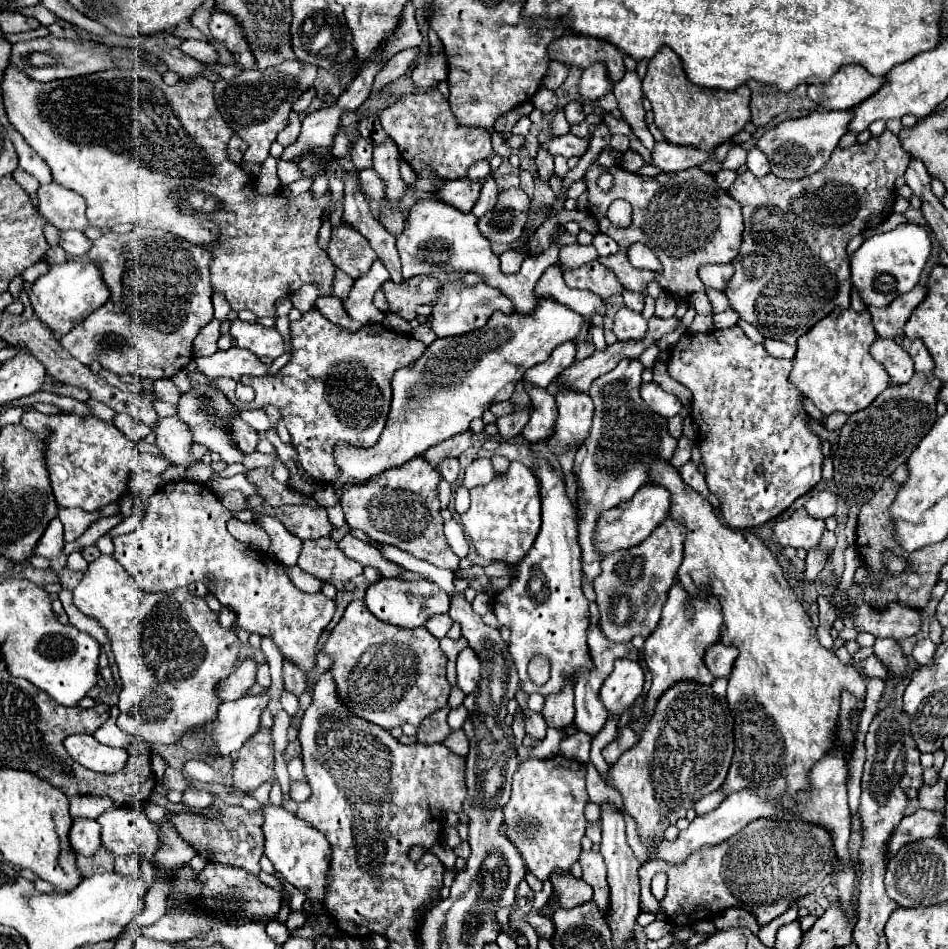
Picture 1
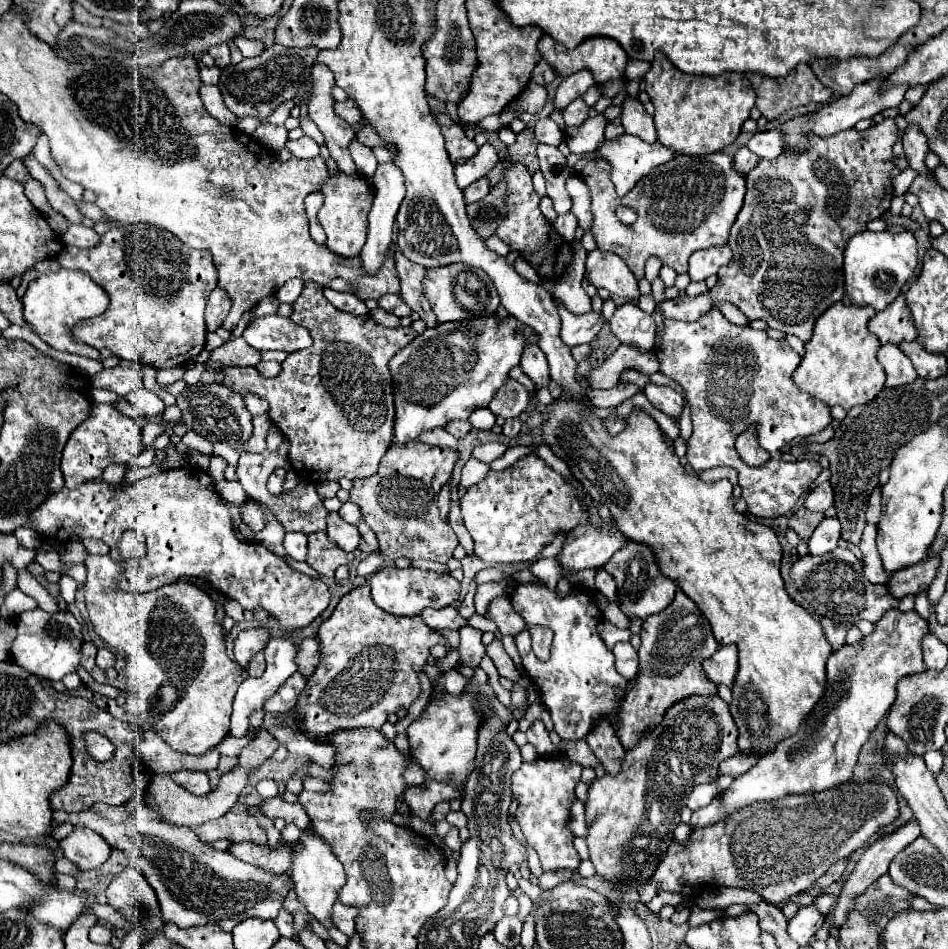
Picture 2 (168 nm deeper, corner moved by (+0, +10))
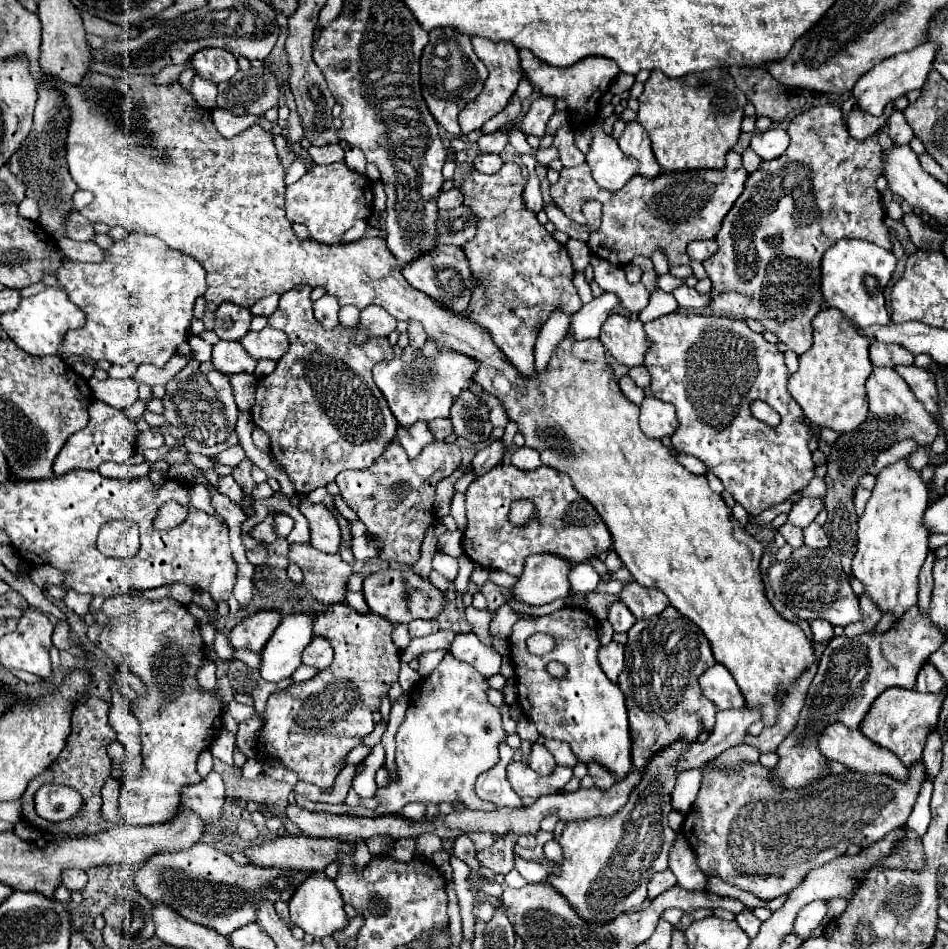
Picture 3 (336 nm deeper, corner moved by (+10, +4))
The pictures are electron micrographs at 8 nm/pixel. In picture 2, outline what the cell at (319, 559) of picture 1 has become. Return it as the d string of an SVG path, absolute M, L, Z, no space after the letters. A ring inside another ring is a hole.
M326 531L310 533L308 535L308 565L316 569L316 573L324 577L334 577L334 571L340 565L352 565L354 553L346 553L338 549L326 535Z

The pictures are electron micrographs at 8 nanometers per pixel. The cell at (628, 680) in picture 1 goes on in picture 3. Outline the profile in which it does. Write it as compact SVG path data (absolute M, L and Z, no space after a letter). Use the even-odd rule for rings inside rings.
M608 643L606 647L600 649L598 653L598 661L602 665L602 671L606 673L606 677L616 683L618 681L618 675L622 673L624 669L624 645L620 643Z

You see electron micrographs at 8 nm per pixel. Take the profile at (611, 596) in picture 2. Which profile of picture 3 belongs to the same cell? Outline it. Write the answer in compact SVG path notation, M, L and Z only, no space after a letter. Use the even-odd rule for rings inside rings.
M616 601L608 607L608 621L612 623L616 633L626 633L636 623L636 619L632 617L632 613L622 601Z

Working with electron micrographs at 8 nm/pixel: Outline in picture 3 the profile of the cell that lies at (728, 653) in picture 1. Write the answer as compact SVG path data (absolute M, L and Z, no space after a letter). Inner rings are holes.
M714 663L712 667L708 667L698 677L698 683L702 687L702 693L718 709L740 709L740 707L744 707L744 697L738 689L734 677L730 675L730 671L724 665Z

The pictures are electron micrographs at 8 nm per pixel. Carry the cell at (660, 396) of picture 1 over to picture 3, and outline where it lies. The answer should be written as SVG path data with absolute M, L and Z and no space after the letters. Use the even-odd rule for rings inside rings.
M644 397L640 405L640 427L648 437L662 439L676 431L676 409L656 397Z

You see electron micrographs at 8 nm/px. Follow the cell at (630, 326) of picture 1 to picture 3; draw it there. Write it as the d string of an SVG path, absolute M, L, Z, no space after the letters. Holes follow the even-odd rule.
M610 315L602 325L600 341L622 365L636 367L644 363L648 341L642 329L642 321L624 315Z

